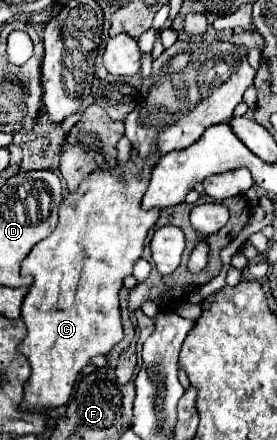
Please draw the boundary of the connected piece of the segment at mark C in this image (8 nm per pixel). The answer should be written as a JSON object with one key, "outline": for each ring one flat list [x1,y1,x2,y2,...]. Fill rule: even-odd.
{"outline":[[131,150,127,162,117,162,111,170,93,170,93,174,61,202,57,228,45,240,33,246,29,256,23,260,23,274,31,274,35,278,21,308,21,318,27,324,27,336,19,344,19,350,29,358,33,368,25,386,25,400,21,404,23,410,45,412,65,406,71,400,75,384,81,380,81,368,87,366,91,358,105,356,123,338,119,290,123,286,123,278,133,272,135,260,141,258,145,244,143,240,155,226,161,212,141,210,141,198,157,162,157,154,143,160,137,156,137,150]]}

